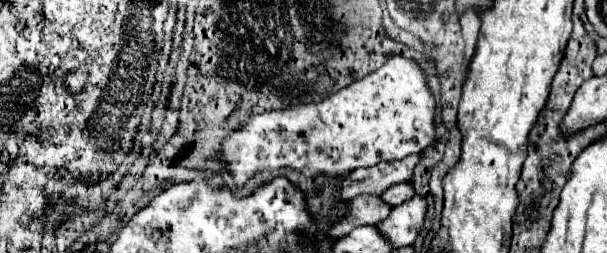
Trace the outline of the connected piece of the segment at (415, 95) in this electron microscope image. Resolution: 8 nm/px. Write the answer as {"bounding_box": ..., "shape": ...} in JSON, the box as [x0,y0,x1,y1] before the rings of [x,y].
{"bounding_box":[222,56,436,188],"shape":[[[388,56],[376,72],[352,82],[318,104],[300,104],[254,116],[242,126],[242,130],[232,132],[226,138],[222,146],[222,158],[228,162],[228,170],[234,174],[238,188],[244,186],[246,178],[258,172],[278,170],[280,166],[298,168],[306,176],[314,176],[318,172],[340,176],[356,168],[374,166],[382,160],[402,160],[410,154],[422,152],[436,140],[434,114],[436,98],[428,88],[426,72],[422,70],[420,62],[404,56]]]}

